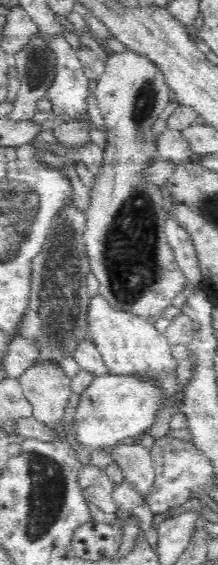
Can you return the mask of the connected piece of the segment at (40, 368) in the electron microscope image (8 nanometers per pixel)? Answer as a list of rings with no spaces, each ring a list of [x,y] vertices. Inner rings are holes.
[[[41,359],[28,365],[18,381],[40,422],[52,427],[62,417],[71,393],[71,378],[56,359]]]

